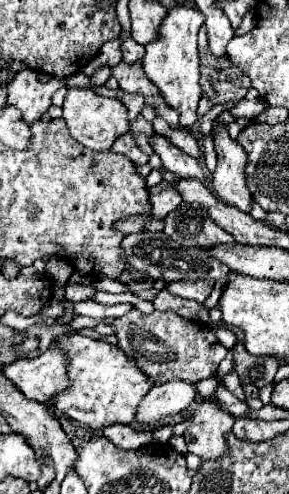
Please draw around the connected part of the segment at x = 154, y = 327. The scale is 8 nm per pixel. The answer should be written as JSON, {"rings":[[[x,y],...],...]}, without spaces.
{"rings":[[[131,309],[127,315],[113,321],[115,337],[123,353],[157,385],[171,379],[197,383],[215,375],[219,363],[225,359],[227,349],[213,337],[213,329],[199,321],[189,321],[175,311],[153,311],[151,315]]]}

